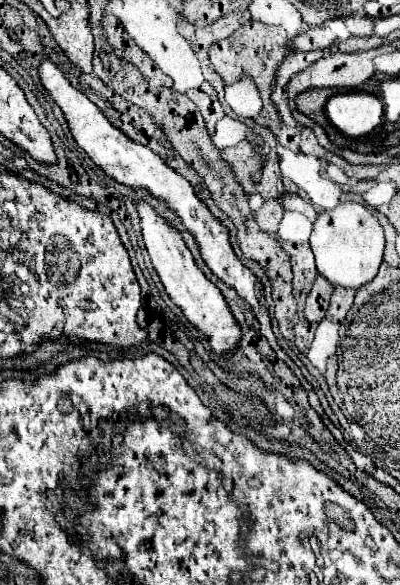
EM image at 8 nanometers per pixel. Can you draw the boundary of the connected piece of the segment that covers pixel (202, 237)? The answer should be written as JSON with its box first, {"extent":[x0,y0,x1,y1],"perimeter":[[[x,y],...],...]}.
{"extent":[38,60,376,474],"perimeter":[[[42,60],[40,66],[38,66],[38,76],[40,76],[40,82],[42,82],[42,86],[46,88],[46,92],[54,98],[54,102],[56,102],[56,104],[60,106],[60,110],[64,112],[64,118],[66,118],[66,122],[68,122],[68,126],[70,126],[70,132],[72,132],[76,144],[92,158],[92,162],[94,162],[98,168],[102,168],[112,180],[116,180],[116,182],[120,182],[120,184],[124,184],[124,186],[130,186],[130,188],[134,188],[134,190],[148,190],[154,198],[158,198],[160,202],[164,202],[164,204],[168,206],[168,210],[172,210],[172,212],[180,218],[182,226],[194,236],[194,240],[196,240],[196,244],[198,244],[198,250],[200,250],[200,256],[204,258],[204,262],[206,262],[206,266],[212,270],[212,274],[216,274],[224,284],[232,286],[246,302],[252,304],[254,310],[256,310],[256,306],[260,308],[258,314],[256,314],[256,318],[258,318],[258,322],[260,322],[260,334],[270,342],[270,346],[272,346],[272,350],[276,352],[276,356],[278,356],[280,360],[284,360],[284,362],[288,364],[288,368],[296,374],[296,378],[300,380],[302,388],[308,392],[310,406],[320,414],[322,422],[324,422],[326,428],[332,432],[332,436],[338,440],[338,444],[350,454],[352,462],[354,462],[360,470],[372,474],[372,472],[376,470],[374,462],[372,462],[370,458],[366,458],[364,454],[356,452],[350,444],[346,444],[346,440],[342,438],[342,432],[340,432],[340,430],[328,420],[328,416],[324,414],[324,410],[322,410],[322,406],[320,406],[320,402],[318,402],[316,392],[314,392],[312,386],[306,382],[306,378],[302,376],[300,368],[298,368],[298,366],[288,358],[288,354],[278,346],[276,336],[272,334],[272,328],[270,328],[270,318],[268,318],[268,308],[266,308],[266,304],[264,304],[262,284],[260,284],[258,278],[252,274],[252,270],[248,270],[248,268],[236,258],[236,254],[234,254],[234,250],[232,250],[232,246],[230,246],[230,240],[228,240],[228,228],[224,228],[224,226],[220,224],[220,220],[216,220],[216,218],[210,214],[210,210],[208,210],[206,204],[196,196],[196,192],[192,190],[192,186],[188,184],[188,180],[184,180],[184,176],[180,176],[178,172],[174,172],[172,168],[168,168],[168,166],[160,160],[160,156],[156,156],[150,148],[144,148],[144,146],[132,142],[124,132],[120,132],[118,128],[114,128],[114,126],[108,122],[108,118],[100,112],[100,108],[98,108],[94,102],[90,102],[80,90],[76,90],[76,88],[68,82],[68,78],[56,68],[56,64],[52,64],[50,60]]]}

